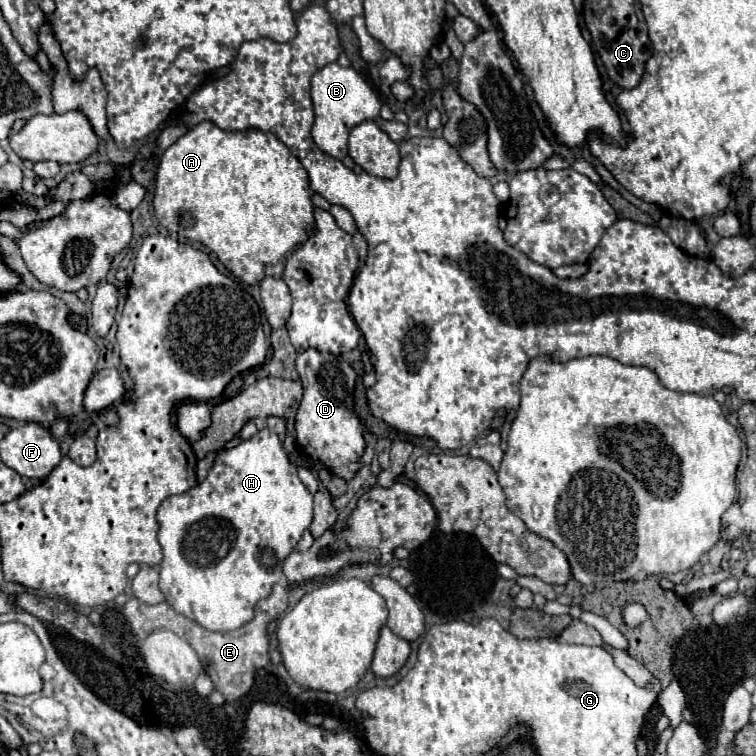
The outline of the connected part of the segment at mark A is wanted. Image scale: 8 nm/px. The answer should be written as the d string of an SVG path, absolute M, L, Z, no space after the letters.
M213 122L197 124L159 154L153 210L167 230L203 242L227 270L247 284L259 284L265 276L281 278L287 256L309 238L313 226L309 178L291 150L269 132L225 132Z

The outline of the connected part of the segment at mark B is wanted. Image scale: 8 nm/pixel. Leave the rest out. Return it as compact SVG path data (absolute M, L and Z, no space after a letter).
M337 62L327 64L319 72L315 72L315 76L311 78L311 100L315 108L315 122L313 122L311 136L325 154L331 154L337 160L343 160L347 156L347 136L351 128L363 120L377 120L393 142L401 142L407 134L405 124L397 120L391 122L381 120L381 101L366 77L363 75L361 78L353 68L343 68Z

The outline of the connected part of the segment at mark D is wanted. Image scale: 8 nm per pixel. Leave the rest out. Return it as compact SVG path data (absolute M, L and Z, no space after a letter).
M307 348L297 354L295 370L303 384L303 398L295 416L297 442L301 450L327 464L333 474L351 480L359 470L359 458L365 450L363 426L353 410L353 390L357 374L343 358L331 352L319 352L317 348Z

